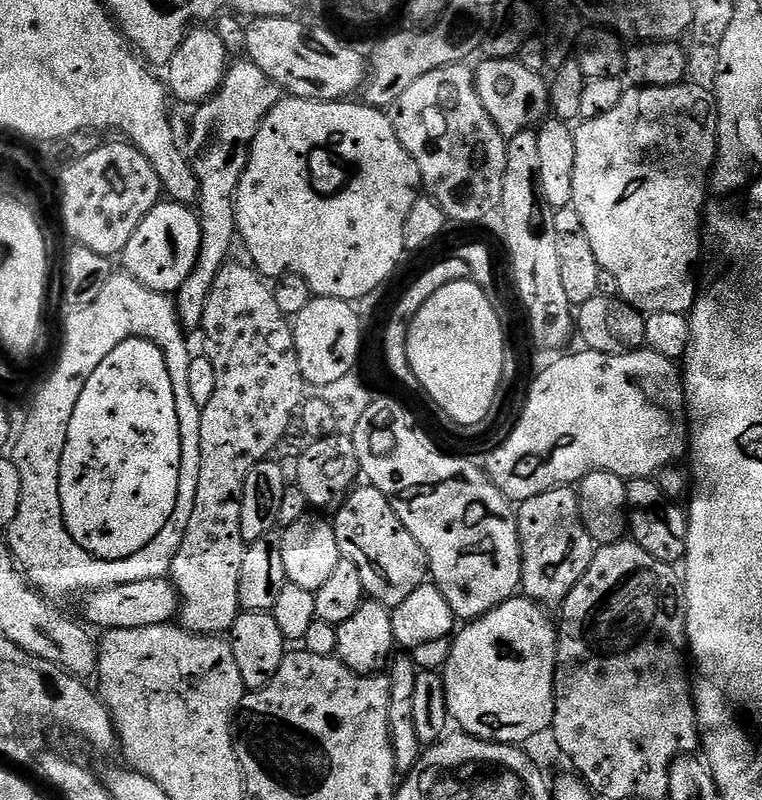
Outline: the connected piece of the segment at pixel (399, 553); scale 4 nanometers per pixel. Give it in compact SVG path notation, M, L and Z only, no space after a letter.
M353 488L343 504L335 509L334 516L341 557L358 566L358 574L362 574L362 586L371 599L391 610L406 602L406 598L429 579L428 559L422 546L418 546L414 534L402 526L388 497L376 488Z

